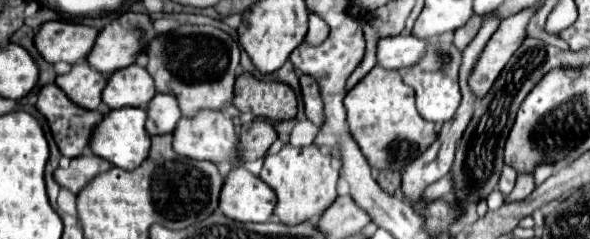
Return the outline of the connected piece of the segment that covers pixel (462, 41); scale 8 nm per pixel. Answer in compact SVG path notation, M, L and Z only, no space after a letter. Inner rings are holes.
M479 16L471 18L471 22L467 22L467 26L461 26L459 30L455 30L455 40L453 44L463 50L463 46L467 46L467 42L471 42L471 38L475 36L475 26L479 26Z

